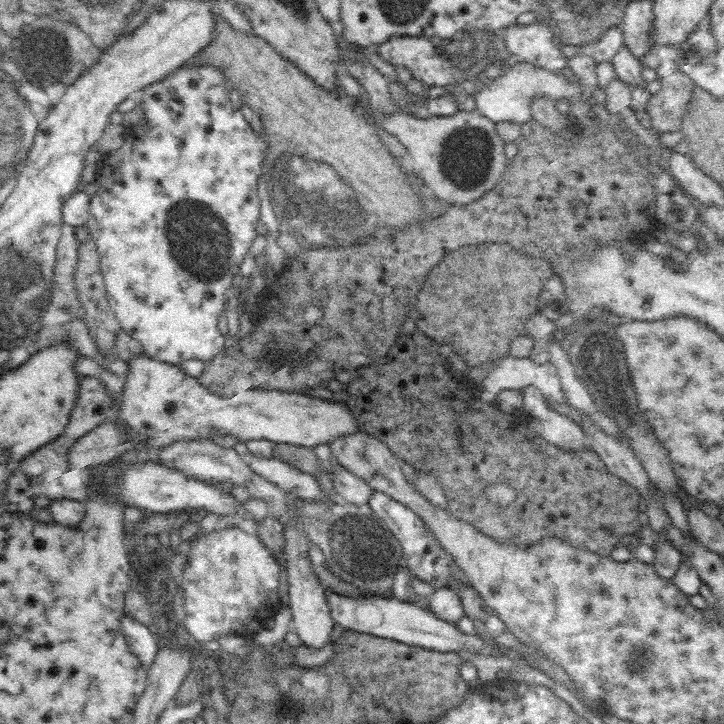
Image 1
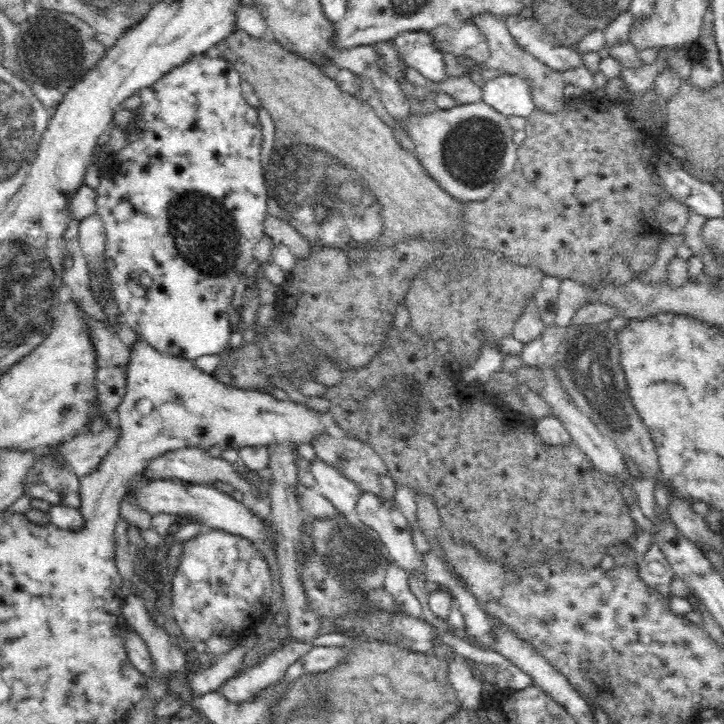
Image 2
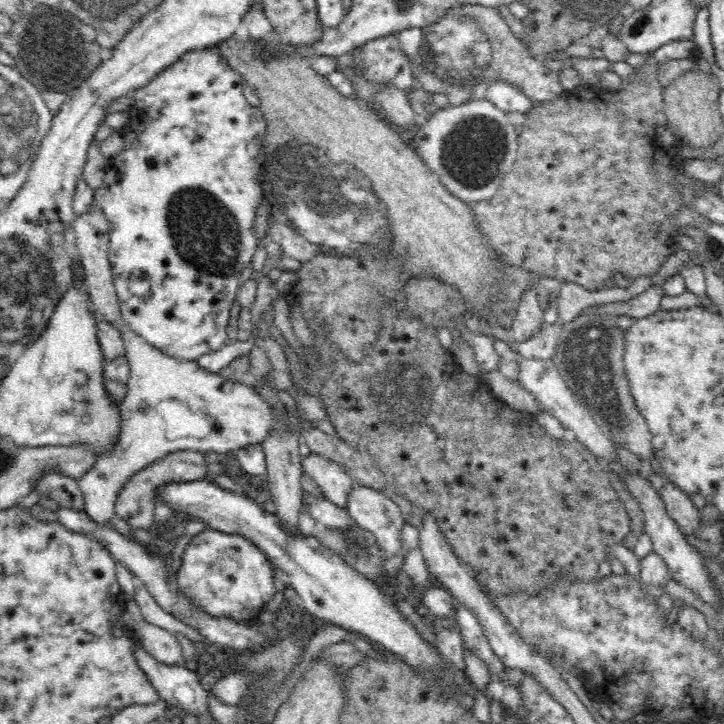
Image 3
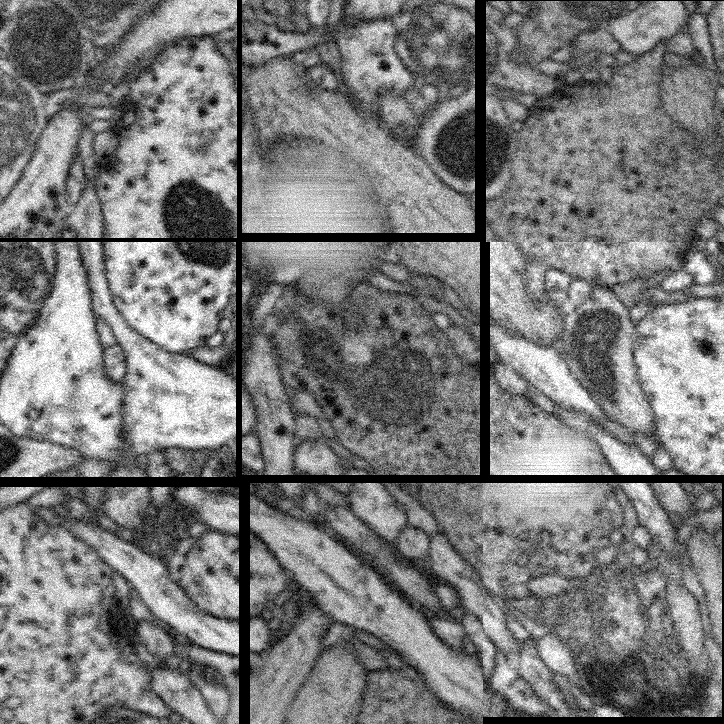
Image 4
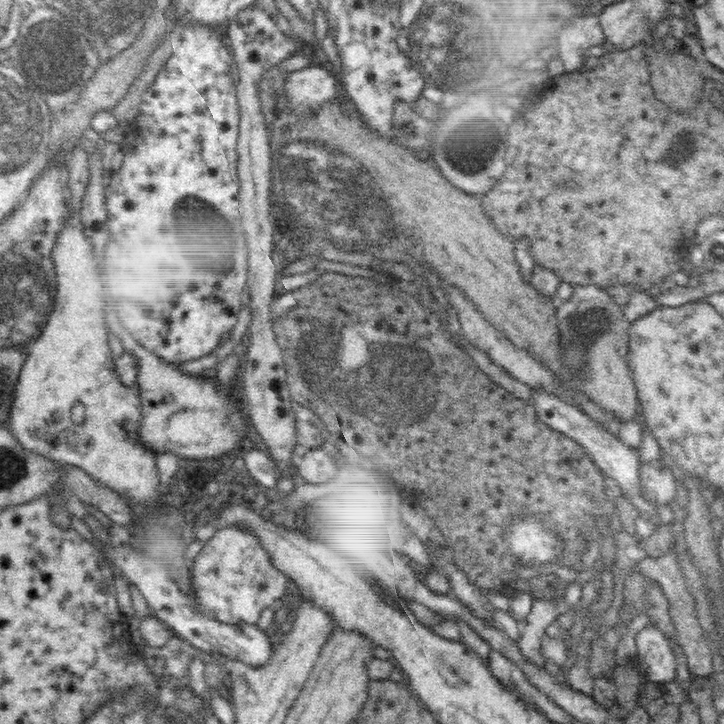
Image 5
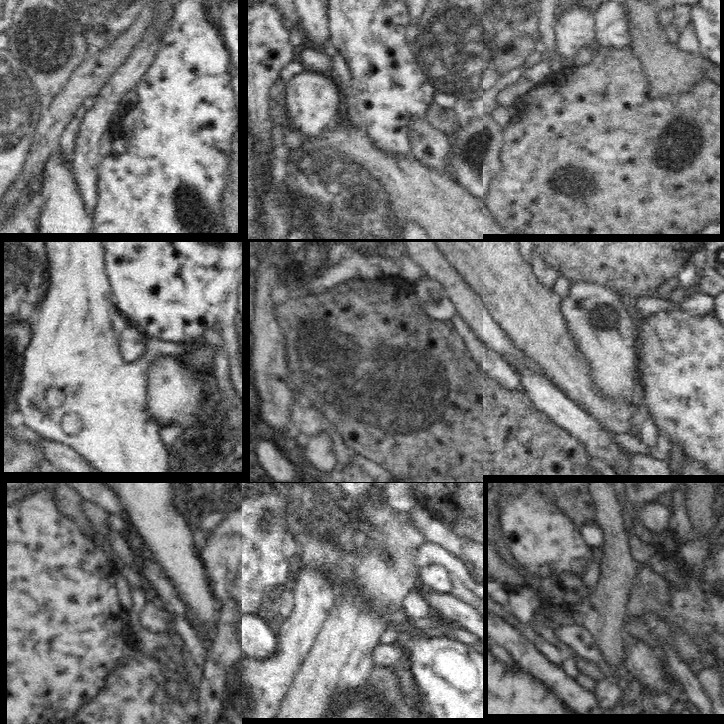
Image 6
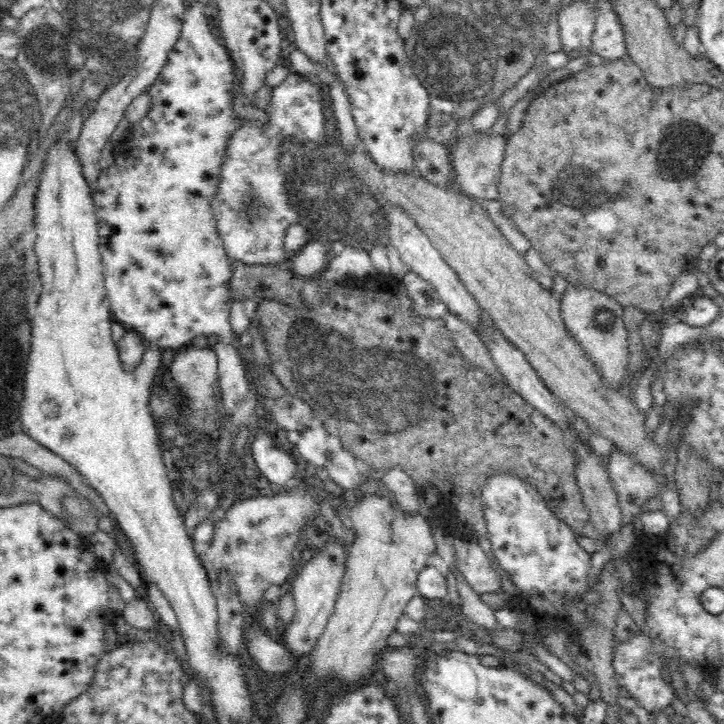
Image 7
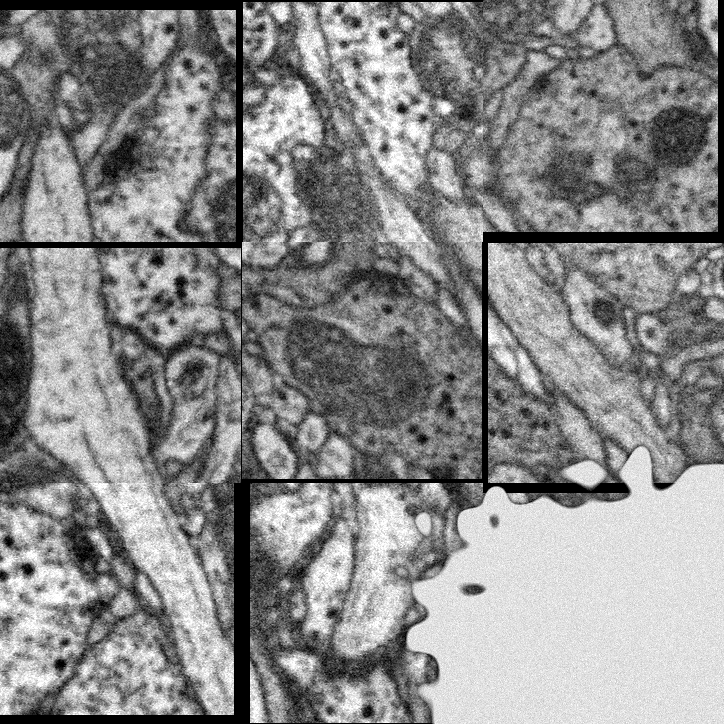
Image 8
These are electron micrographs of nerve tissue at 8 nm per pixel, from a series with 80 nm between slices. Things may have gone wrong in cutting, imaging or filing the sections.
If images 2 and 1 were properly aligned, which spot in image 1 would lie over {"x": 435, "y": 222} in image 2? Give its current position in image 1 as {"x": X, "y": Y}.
{"x": 427, "y": 227}

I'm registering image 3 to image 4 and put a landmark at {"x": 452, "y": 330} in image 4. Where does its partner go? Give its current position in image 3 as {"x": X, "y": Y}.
{"x": 455, "y": 338}

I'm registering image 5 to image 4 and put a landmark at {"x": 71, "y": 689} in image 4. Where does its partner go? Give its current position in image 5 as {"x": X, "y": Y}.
{"x": 77, "y": 693}

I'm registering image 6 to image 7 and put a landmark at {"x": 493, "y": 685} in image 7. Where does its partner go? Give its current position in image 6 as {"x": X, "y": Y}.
{"x": 498, "y": 674}

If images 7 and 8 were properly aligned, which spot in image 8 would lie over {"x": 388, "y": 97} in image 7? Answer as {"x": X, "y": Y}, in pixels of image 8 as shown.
{"x": 389, "y": 99}

